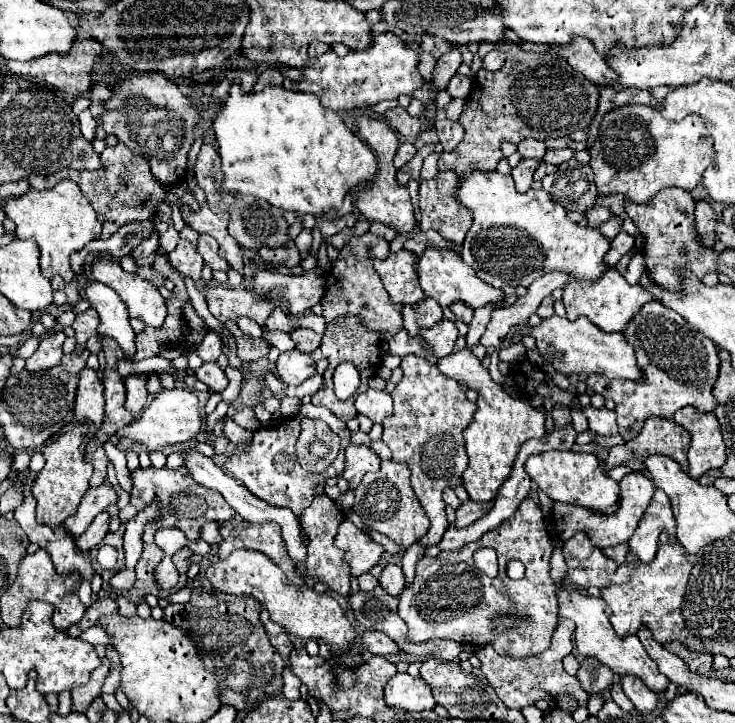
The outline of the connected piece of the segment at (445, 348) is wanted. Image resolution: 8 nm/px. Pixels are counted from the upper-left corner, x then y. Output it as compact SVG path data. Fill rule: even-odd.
M442 319L434 327L420 331L420 337L426 341L426 347L430 347L436 357L444 357L444 355L452 353L454 343L458 339L458 329L452 321Z

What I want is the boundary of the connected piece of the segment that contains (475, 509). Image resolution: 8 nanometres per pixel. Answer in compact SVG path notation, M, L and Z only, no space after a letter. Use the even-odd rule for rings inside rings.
M476 501L462 503L456 509L456 521L452 523L452 527L468 527L468 523L472 525L476 519L486 515L490 511L490 507L492 507L492 501L490 503L476 503Z

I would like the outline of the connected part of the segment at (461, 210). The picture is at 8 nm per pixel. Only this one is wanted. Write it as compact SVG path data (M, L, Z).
M440 171L436 177L420 181L420 229L436 229L444 239L462 245L472 225L472 215L466 207L456 203L456 181L458 175L452 171Z

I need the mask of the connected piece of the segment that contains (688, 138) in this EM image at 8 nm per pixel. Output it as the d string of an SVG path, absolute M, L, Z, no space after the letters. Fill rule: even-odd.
M624 105L608 111L600 121L600 133L588 149L594 183L600 195L622 193L634 203L648 203L666 187L682 187L692 191L700 185L702 173L712 163L714 147L708 125L698 115L672 121L650 105Z

